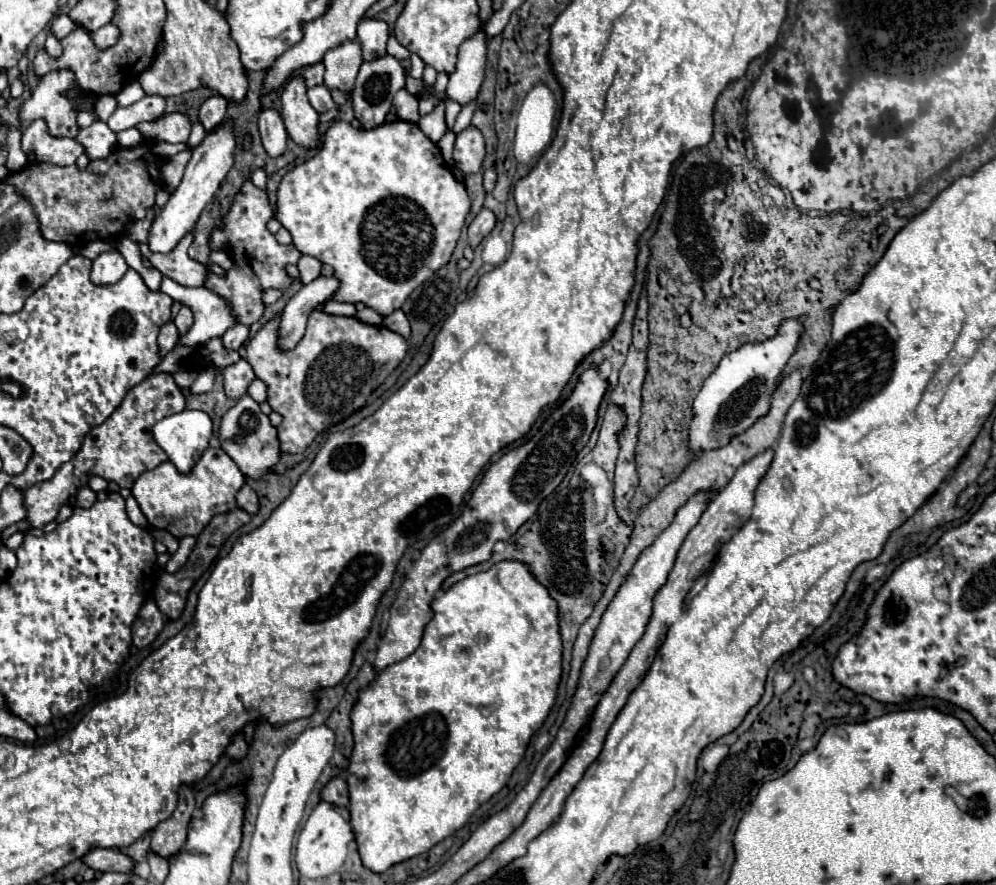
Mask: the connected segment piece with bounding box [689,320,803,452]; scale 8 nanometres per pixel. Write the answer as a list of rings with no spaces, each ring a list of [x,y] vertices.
[[[783,320],[779,332],[761,344],[743,344],[739,350],[725,354],[713,376],[709,376],[693,402],[693,422],[689,432],[689,446],[695,452],[725,446],[735,434],[747,430],[759,416],[767,414],[769,398],[779,384],[781,372],[795,352],[801,324],[797,320]]]

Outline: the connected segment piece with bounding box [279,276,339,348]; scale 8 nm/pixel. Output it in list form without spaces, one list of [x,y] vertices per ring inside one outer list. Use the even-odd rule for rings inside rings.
[[[319,276],[313,282],[305,284],[283,308],[281,328],[279,328],[279,344],[283,348],[293,348],[303,332],[309,314],[335,296],[339,290],[339,278],[335,276]]]

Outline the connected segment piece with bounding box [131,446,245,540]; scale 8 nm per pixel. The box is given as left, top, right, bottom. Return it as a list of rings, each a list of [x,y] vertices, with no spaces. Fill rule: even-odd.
[[[211,446],[189,474],[181,474],[171,462],[163,462],[155,470],[143,472],[131,492],[151,526],[163,528],[181,540],[185,536],[197,538],[215,514],[235,510],[235,494],[243,488],[243,484],[245,476],[235,462],[221,448]]]

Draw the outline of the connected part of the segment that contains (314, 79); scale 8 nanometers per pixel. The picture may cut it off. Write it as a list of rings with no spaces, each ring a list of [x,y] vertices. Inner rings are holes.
[[[321,62],[303,68],[301,74],[303,74],[305,86],[307,86],[307,88],[313,88],[313,86],[317,86],[317,84],[323,84],[323,72],[325,72],[325,68],[323,68]]]

